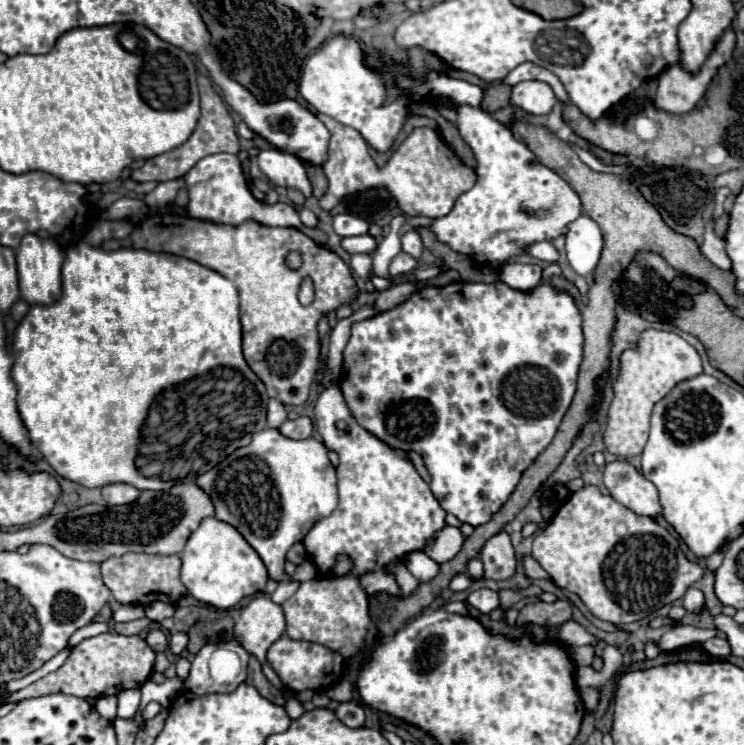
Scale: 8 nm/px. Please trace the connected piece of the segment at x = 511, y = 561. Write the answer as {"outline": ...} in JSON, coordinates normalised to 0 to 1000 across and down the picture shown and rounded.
{"outline":[[[671,714],[655,725],[644,749],[652,757],[652,776],[681,779],[695,765],[695,746],[681,714]]]}

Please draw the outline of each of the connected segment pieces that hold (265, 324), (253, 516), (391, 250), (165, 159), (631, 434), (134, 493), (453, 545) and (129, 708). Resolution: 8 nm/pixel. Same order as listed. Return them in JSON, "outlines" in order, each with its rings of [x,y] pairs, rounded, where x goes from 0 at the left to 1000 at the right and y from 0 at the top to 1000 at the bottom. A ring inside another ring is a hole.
{"outlines":[[[[251,298],[251,301],[190,301],[179,309],[173,319],[165,322],[141,322],[136,328],[141,336],[157,336],[157,333],[195,333],[203,338],[227,338],[238,344],[249,344],[254,349],[262,349],[294,368],[300,368],[305,376],[316,381],[321,391],[321,427],[327,438],[327,478],[335,489],[335,494],[348,505],[348,510],[356,515],[359,529],[364,534],[375,534],[380,542],[402,545],[413,537],[423,499],[426,499],[426,481],[429,481],[429,448],[426,448],[426,432],[431,424],[442,421],[445,416],[453,416],[458,408],[477,405],[483,387],[472,368],[472,360],[456,346],[450,338],[426,330],[415,317],[410,317],[399,306],[364,306],[353,303],[348,298],[324,298],[321,303],[305,303],[305,301],[289,301],[289,298]],[[391,336],[405,338],[405,357],[399,362],[391,362],[383,354],[383,346]],[[410,370],[418,370],[423,381],[423,405],[418,405],[413,413],[402,408],[399,392],[402,381]]],[[[356,574],[351,580],[343,580],[332,599],[316,604],[316,609],[308,609],[300,620],[294,620],[294,626],[284,628],[278,636],[265,639],[262,650],[276,663],[281,663],[289,679],[289,695],[316,706],[327,717],[327,722],[343,736],[343,741],[356,754],[364,779],[370,781],[398,779],[405,783],[425,774],[421,770],[410,770],[410,765],[406,777],[402,777],[398,770],[390,773],[383,768],[380,757],[383,757],[386,738],[397,728],[405,728],[410,717],[421,709],[421,703],[442,693],[453,679],[450,628],[440,612],[440,601],[434,593],[426,593],[423,588],[391,591],[370,574]]],[[[536,287],[531,290],[523,302],[523,314],[509,325],[507,338],[501,341],[501,360],[509,360],[509,370],[512,373],[523,373],[520,370],[520,357],[523,352],[539,338],[539,322],[536,322],[536,306],[544,299],[544,290]]],[[[267,102],[267,126],[270,126],[270,158],[267,158],[265,172],[257,180],[257,185],[249,193],[243,193],[241,199],[198,215],[192,220],[192,226],[184,226],[184,228],[176,231],[176,242],[181,242],[181,244],[238,242],[238,239],[249,236],[270,212],[276,212],[281,207],[292,207],[292,204],[319,207],[321,204],[321,185],[319,185],[319,177],[316,177],[308,145],[302,140],[300,129],[289,121],[286,110],[278,102]]],[[[867,443],[853,470],[843,470],[835,478],[835,502],[827,513],[827,534],[819,548],[819,564],[813,577],[813,599],[819,607],[848,615],[862,609],[872,588],[872,564],[880,540],[894,534],[913,513],[934,507],[945,499],[942,478],[937,470],[905,446]]],[[[144,650],[144,652],[138,652],[138,668],[144,677],[152,677],[152,679],[179,674],[184,666],[187,666],[187,658],[176,650]]],[[[598,706],[595,711],[590,711],[582,722],[582,728],[569,738],[574,746],[579,746],[587,757],[603,754],[606,749],[612,749],[612,744],[620,738],[625,728],[625,719],[620,717],[617,709],[609,706]]],[[[165,926],[163,929],[163,964],[179,964],[187,953],[190,929],[187,926]]]]}

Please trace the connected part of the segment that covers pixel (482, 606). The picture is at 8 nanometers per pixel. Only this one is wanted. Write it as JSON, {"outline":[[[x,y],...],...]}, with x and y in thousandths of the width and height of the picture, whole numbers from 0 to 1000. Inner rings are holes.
{"outline":[[[644,789],[644,792],[638,792],[638,795],[630,797],[628,808],[630,808],[636,816],[641,816],[644,821],[657,824],[657,821],[663,821],[665,816],[671,816],[671,797],[663,795],[663,792],[657,792],[657,789]]]}

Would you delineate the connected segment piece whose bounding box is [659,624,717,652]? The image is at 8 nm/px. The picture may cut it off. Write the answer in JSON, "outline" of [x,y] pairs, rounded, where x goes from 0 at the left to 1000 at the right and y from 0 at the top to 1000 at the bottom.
{"outline":[[[907,840],[907,843],[899,843],[888,859],[886,859],[886,870],[891,875],[902,875],[902,872],[910,872],[910,870],[918,870],[918,867],[929,867],[929,864],[945,864],[948,859],[964,854],[964,846],[945,846],[945,843],[934,843],[934,840]]]}

